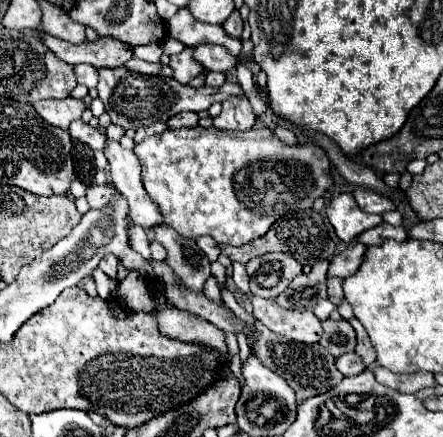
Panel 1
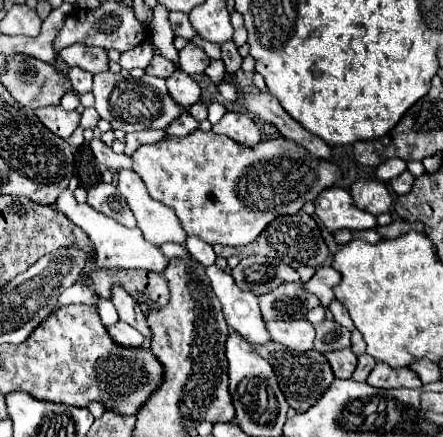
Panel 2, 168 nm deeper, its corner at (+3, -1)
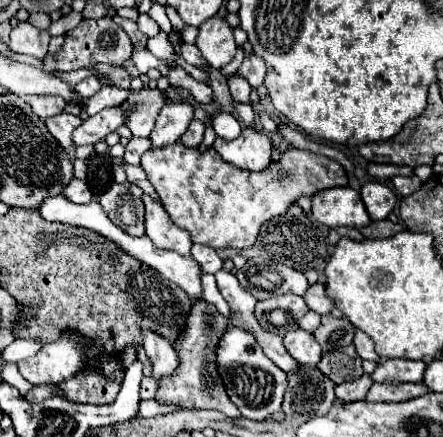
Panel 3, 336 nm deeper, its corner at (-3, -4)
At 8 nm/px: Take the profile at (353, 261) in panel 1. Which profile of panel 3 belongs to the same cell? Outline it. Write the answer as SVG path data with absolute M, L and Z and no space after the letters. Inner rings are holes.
M319 282L313 284L313 286L309 286L309 290L307 290L307 294L303 298L305 298L309 310L313 310L313 312L317 312L321 316L325 316L325 314L329 314L333 310L333 302L325 294L325 286L319 284Z

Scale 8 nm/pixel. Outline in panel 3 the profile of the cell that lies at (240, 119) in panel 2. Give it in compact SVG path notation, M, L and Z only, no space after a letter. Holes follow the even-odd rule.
M243 128L241 136L233 142L225 142L225 140L217 138L213 148L225 162L229 162L231 166L237 166L241 170L259 172L271 164L269 136L249 130L249 128Z

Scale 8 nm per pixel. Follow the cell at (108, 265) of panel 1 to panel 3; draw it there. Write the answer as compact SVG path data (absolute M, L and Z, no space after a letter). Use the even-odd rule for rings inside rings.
M153 332L143 334L143 348L145 348L147 358L151 360L155 380L169 376L169 374L173 374L173 370L177 370L177 366L179 366L177 352L159 334L153 334Z

